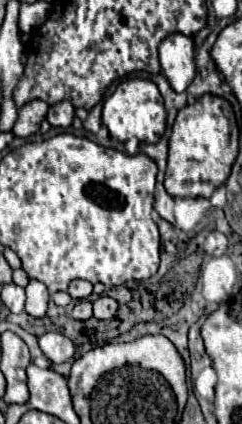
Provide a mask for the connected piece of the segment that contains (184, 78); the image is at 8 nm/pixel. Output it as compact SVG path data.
M182 33L168 35L160 45L160 65L172 89L176 93L186 91L196 75L192 37L186 37Z

